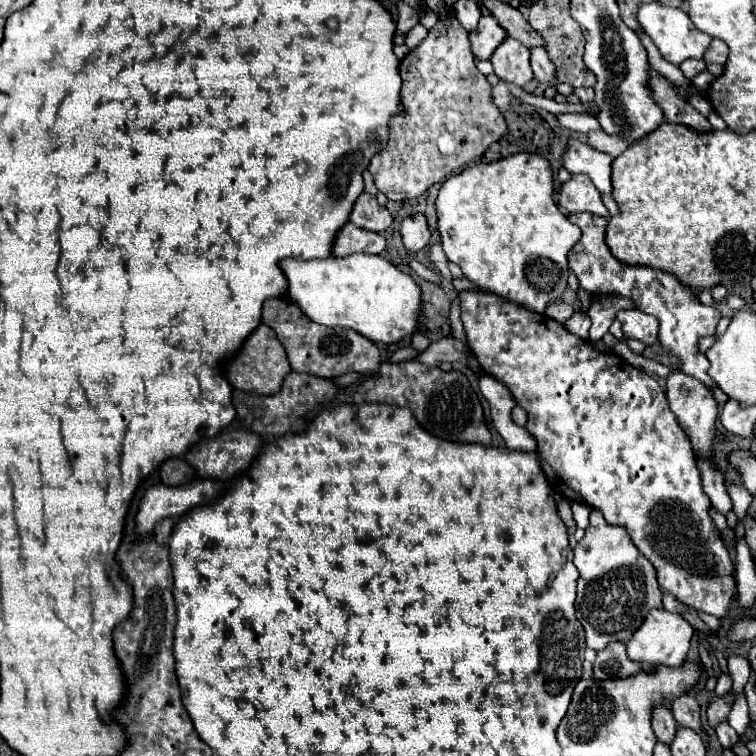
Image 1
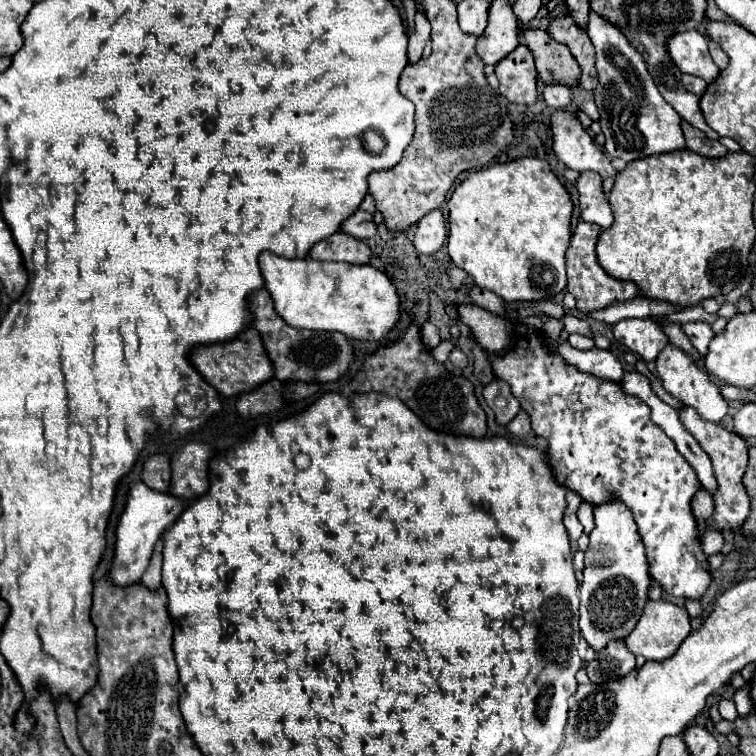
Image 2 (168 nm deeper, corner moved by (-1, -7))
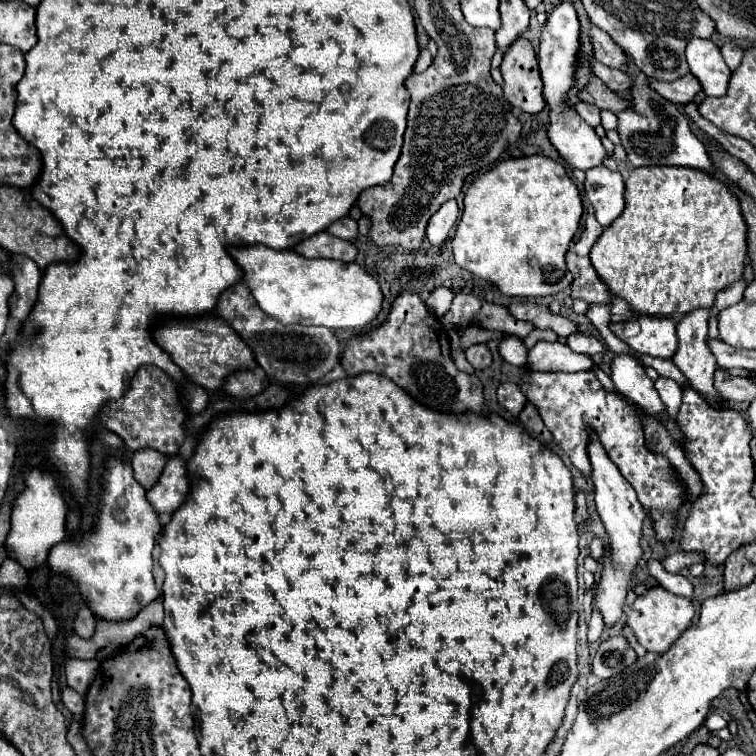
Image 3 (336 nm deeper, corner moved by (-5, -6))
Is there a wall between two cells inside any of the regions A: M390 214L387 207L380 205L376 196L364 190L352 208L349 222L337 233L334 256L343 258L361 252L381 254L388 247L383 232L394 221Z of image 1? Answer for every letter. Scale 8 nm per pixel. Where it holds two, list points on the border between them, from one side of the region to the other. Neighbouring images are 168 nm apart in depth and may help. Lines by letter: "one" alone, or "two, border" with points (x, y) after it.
A: two, border (349, 222), (351, 221), (367, 230), (382, 234)

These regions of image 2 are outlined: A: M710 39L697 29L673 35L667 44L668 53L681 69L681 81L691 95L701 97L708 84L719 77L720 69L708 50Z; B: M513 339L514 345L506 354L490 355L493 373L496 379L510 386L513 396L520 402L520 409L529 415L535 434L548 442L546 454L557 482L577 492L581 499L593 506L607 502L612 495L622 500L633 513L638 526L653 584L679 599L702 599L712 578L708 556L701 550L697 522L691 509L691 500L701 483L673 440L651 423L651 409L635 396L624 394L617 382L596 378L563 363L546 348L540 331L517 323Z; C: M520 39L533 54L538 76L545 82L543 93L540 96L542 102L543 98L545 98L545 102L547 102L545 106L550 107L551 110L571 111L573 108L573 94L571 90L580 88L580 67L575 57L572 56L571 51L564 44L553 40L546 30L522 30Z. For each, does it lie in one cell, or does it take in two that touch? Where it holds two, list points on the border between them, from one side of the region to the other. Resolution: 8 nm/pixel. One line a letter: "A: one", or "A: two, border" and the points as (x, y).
A: two, border (682, 73), (691, 73), (708, 83)
B: one
C: two, border (545, 85), (562, 83), (570, 90)

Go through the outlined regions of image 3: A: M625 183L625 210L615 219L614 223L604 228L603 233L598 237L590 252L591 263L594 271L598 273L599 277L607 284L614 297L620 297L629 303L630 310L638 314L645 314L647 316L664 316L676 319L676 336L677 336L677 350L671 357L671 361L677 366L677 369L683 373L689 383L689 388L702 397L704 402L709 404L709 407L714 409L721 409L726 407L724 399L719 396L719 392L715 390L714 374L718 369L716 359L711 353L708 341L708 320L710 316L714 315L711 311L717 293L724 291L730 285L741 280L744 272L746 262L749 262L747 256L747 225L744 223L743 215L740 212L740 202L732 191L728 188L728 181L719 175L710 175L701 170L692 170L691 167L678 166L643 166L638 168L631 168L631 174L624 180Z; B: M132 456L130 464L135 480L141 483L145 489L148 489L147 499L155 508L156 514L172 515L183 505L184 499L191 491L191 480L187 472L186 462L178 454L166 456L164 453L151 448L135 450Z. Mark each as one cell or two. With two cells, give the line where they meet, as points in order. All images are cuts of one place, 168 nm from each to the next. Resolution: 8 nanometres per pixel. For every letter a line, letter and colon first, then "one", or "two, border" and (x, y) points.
A: two, border (710, 309), (708, 307), (694, 308), (676, 319)
B: two, border (168, 456), (158, 476), (158, 481), (148, 490)

